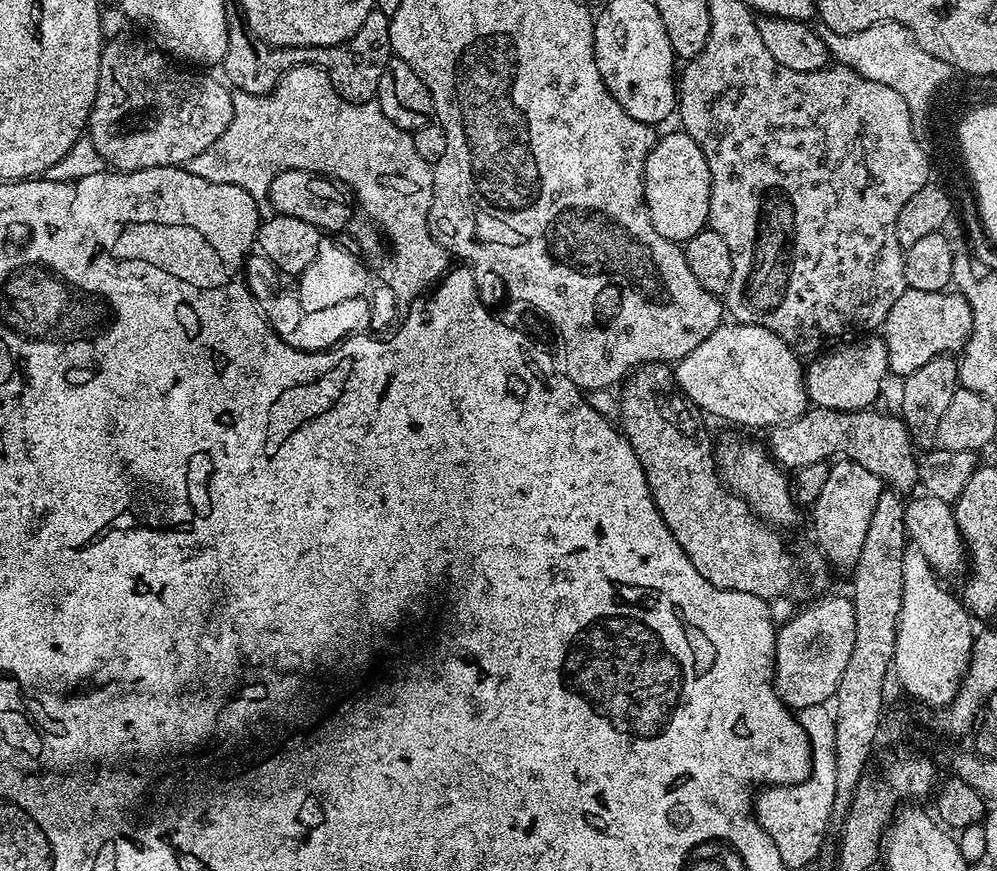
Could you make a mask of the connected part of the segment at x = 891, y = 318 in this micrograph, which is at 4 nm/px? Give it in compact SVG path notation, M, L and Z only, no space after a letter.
M905 287L902 298L890 306L890 314L886 314L882 325L882 339L888 355L888 370L894 377L903 378L914 374L918 366L926 366L930 358L938 358L949 354L956 354L968 342L968 335L972 332L972 315L966 298L962 298L955 290L931 292L930 290L914 290Z

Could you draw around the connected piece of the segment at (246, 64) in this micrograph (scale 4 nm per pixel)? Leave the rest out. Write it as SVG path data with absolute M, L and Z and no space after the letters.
M375 10L366 14L366 22L358 26L358 34L329 48L275 48L248 30L243 15L232 14L228 18L228 45L222 61L223 79L235 91L266 96L290 69L309 64L327 72L330 82L343 100L349 100L351 104L362 104L375 97L378 82L382 82L382 70L386 70L386 62L393 59L393 56L390 17Z

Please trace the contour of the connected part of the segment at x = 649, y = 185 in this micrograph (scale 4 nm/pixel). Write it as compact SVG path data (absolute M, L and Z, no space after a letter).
M683 130L675 131L669 136L661 135L646 158L644 197L654 230L658 230L662 238L683 242L705 231L712 179L710 166L706 166L706 154L702 154L698 142Z

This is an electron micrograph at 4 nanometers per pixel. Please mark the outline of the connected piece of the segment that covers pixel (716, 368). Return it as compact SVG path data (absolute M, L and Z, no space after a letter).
M721 322L690 354L675 361L676 386L701 413L741 424L744 428L771 429L788 424L810 407L801 357L776 332L757 324Z

